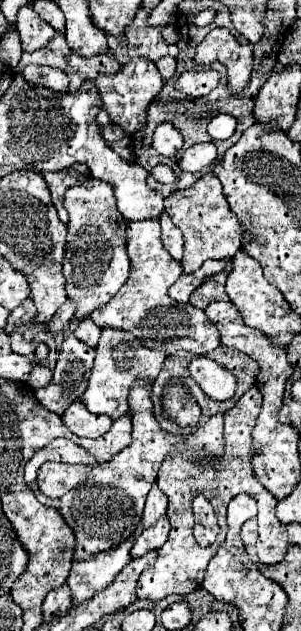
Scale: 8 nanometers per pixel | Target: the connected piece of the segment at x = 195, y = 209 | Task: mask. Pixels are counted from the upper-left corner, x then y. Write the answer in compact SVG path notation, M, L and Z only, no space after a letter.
M202 175L202 179L184 191L174 191L164 197L164 209L184 235L184 257L180 265L186 273L196 271L206 259L224 259L234 257L242 247L242 225L230 211L230 205L222 193L222 185L218 177Z

